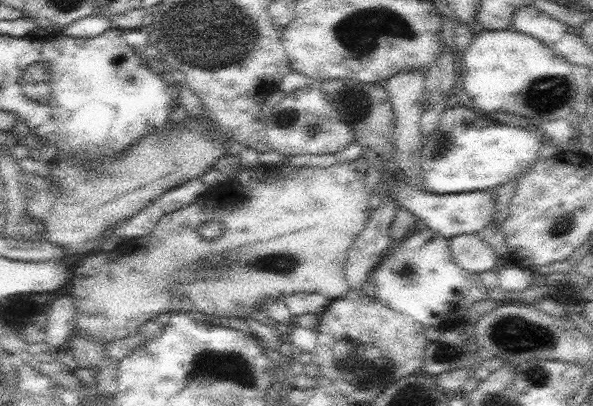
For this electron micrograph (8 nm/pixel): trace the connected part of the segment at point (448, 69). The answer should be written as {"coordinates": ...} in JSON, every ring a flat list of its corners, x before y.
{"coordinates":[[445,45,442,57,438,58,426,72,426,102,429,108,425,110,421,119,423,139,428,138,432,132,436,132,447,110,447,100,456,80,453,58,454,56]]}

